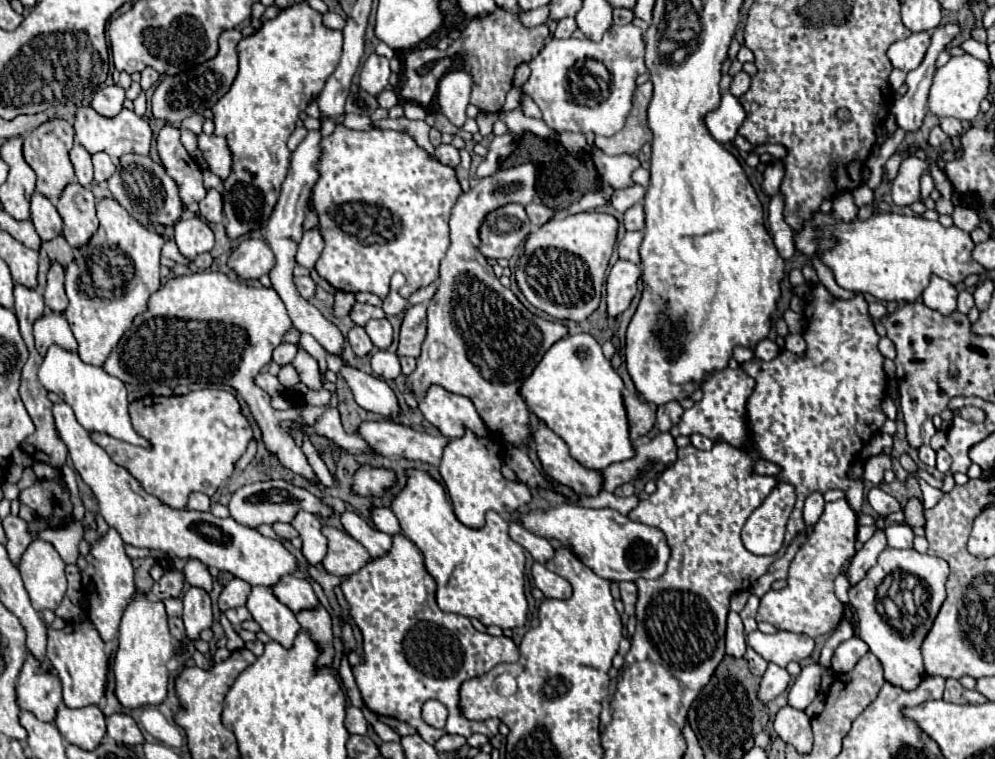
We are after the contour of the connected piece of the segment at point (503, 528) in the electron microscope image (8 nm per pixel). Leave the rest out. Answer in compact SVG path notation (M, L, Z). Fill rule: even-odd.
M407 468L407 484L391 502L391 510L401 524L401 534L407 536L425 558L425 568L437 584L437 604L443 612L461 614L467 618L477 618L485 626L497 624L501 628L517 628L527 620L527 598L525 598L525 554L523 546L513 542L507 534L507 520L497 512L487 512L483 528L469 528L461 524L453 512L453 506L443 490L443 486L425 470Z

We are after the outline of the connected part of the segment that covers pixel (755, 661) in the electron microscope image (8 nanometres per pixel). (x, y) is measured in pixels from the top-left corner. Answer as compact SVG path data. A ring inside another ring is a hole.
M747 648L745 658L749 660L749 670L751 670L755 676L761 676L761 674L767 670L767 662L765 662L765 660L755 652L755 650Z

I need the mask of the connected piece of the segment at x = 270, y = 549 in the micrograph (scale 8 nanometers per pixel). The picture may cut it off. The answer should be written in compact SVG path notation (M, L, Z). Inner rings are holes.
M53 404L53 416L57 432L69 448L75 470L97 498L99 514L105 518L109 528L119 532L125 544L163 550L183 560L197 558L207 566L231 572L235 578L241 578L251 586L273 586L283 574L291 574L295 570L295 556L281 542L265 538L255 528L243 526L231 516L217 518L211 512L175 510L147 494L127 468L115 464L101 446L91 442L89 432L77 422L69 404Z

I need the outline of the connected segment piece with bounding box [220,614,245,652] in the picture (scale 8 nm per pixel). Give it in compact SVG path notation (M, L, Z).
M225 614L221 615L220 623L225 631L226 638L227 638L226 648L231 652L238 650L239 648L243 648L245 646L245 642L236 633L232 624L226 618Z

